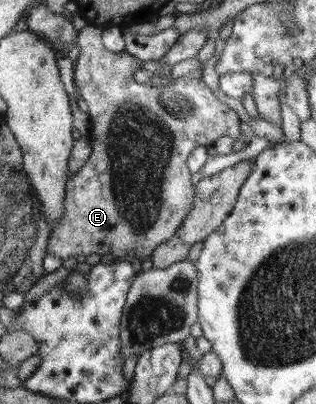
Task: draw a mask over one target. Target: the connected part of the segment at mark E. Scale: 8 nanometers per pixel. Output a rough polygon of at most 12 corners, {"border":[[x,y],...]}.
{"border":[[79,24],[91,155],[47,253],[148,260],[190,214],[186,164],[243,133],[197,78],[139,83]]}

